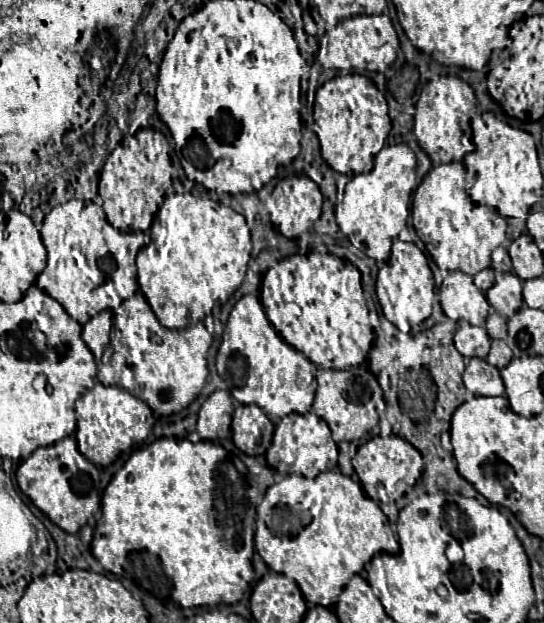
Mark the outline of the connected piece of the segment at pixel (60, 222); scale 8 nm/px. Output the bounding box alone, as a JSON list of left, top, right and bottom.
[37,198,143,324]

